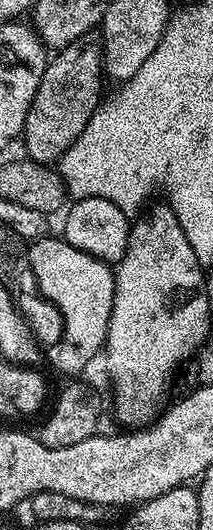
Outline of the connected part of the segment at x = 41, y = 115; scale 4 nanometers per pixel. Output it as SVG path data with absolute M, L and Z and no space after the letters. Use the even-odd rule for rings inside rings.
M95 32L82 35L68 46L59 48L55 55L47 62L41 75L22 134L27 158L45 165L61 160L63 153L75 143L87 128L103 94L102 44Z

